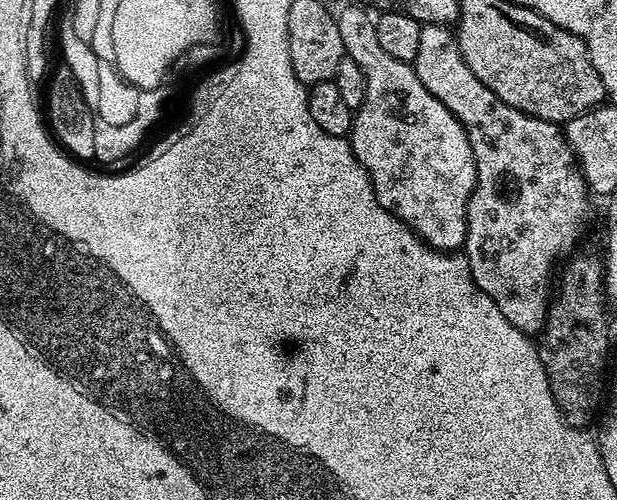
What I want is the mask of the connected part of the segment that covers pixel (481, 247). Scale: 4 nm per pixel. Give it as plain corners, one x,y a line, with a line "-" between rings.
442,24
423,25
414,67
422,86
426,86
426,90
430,90
430,94
434,94
434,98
438,98
438,102
442,102
442,106
446,106
446,110
450,110
450,114
454,114
454,118
458,118
458,122
464,127
470,138
470,146
476,163
476,185
472,191
472,196
468,199
468,221
466,222
466,234
464,235
462,249
463,255
468,258
470,274
476,285
491,298
494,306
498,306
498,310
502,310
504,323
509,324
513,330
521,334
528,334
527,332
539,333
543,329
544,321
548,318
550,301
554,295
554,273
561,263
560,256
565,255
564,257
567,257
573,251
571,248
579,242
580,235
583,234
584,227
588,224
587,198
589,199
590,193
588,185
584,182
584,176
580,173
580,166
576,163
576,155
570,150
568,139
564,136
561,125
551,124
548,120
539,120
533,116
528,116
522,110
502,102
502,98
498,98
498,94
494,94
494,90
482,86
482,82
478,82
474,70
470,70
470,66
466,66
466,62
462,58
460,47
451,27

